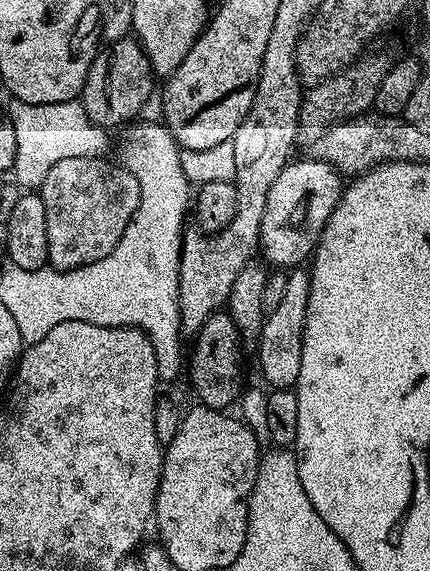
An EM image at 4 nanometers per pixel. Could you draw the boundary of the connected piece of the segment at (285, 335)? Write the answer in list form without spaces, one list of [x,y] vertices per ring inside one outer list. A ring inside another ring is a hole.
[[[293,269],[287,274],[287,285],[279,305],[275,305],[273,311],[268,312],[265,324],[261,330],[261,336],[255,341],[257,347],[257,363],[261,366],[261,375],[273,389],[293,389],[299,381],[299,365],[303,365],[303,329],[307,317],[307,297],[309,296],[309,273],[305,269]]]

